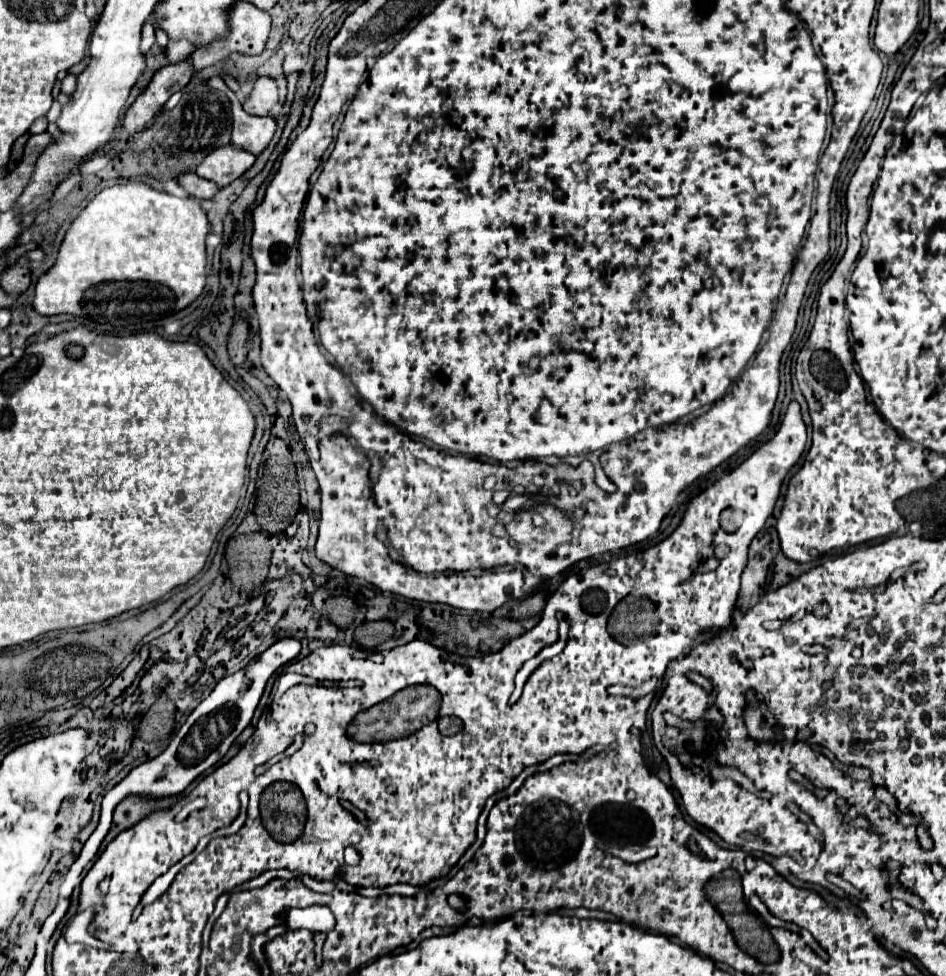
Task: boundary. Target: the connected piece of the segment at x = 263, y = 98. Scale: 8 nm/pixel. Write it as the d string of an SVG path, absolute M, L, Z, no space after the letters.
M259 77L253 85L251 95L243 103L243 109L249 115L271 115L271 111L277 103L279 103L277 83L269 77Z

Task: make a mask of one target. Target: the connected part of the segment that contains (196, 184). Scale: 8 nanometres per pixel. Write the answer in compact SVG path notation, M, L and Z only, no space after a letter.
M185 173L179 177L179 183L189 191L189 195L197 197L197 199L211 199L215 193L219 193L219 185L215 185L213 181L207 179L199 179L195 173Z

